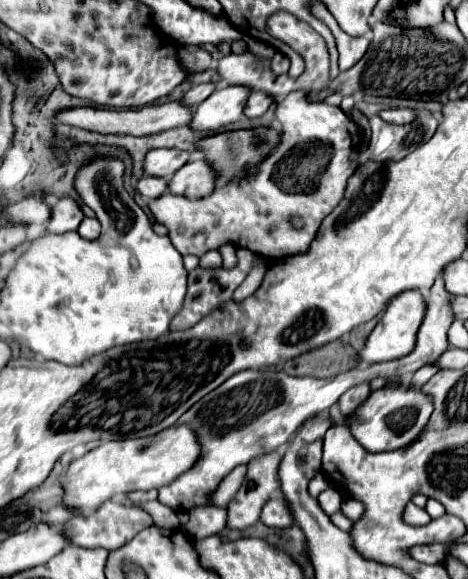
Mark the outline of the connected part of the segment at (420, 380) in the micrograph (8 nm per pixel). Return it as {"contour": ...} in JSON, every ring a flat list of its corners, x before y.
{"contour":[[429,363,420,368,413,376,410,385,414,388,420,388,424,385,434,374,436,374,436,365,434,363]]}

